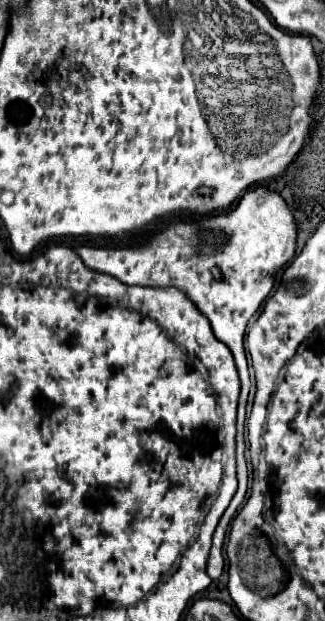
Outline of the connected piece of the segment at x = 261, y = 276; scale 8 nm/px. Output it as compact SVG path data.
M265 188L249 190L237 206L219 216L203 218L199 224L181 222L165 228L157 234L147 246L128 245L128 248L94 247L83 245L74 248L83 258L83 262L99 272L111 274L123 284L129 286L175 286L193 300L193 304L207 316L211 322L213 334L227 344L231 350L239 376L241 376L241 396L239 396L239 412L236 420L236 466L239 488L225 510L223 518L213 536L213 546L207 562L207 574L217 580L223 574L225 558L223 558L223 540L231 518L235 516L239 504L247 492L247 464L245 464L245 442L243 442L243 422L245 422L245 406L249 394L249 370L243 352L243 336L249 318L259 310L263 300L269 296L275 274L281 270L295 254L295 238L297 226L293 222L293 214L287 208L285 200L277 192L269 192Z

